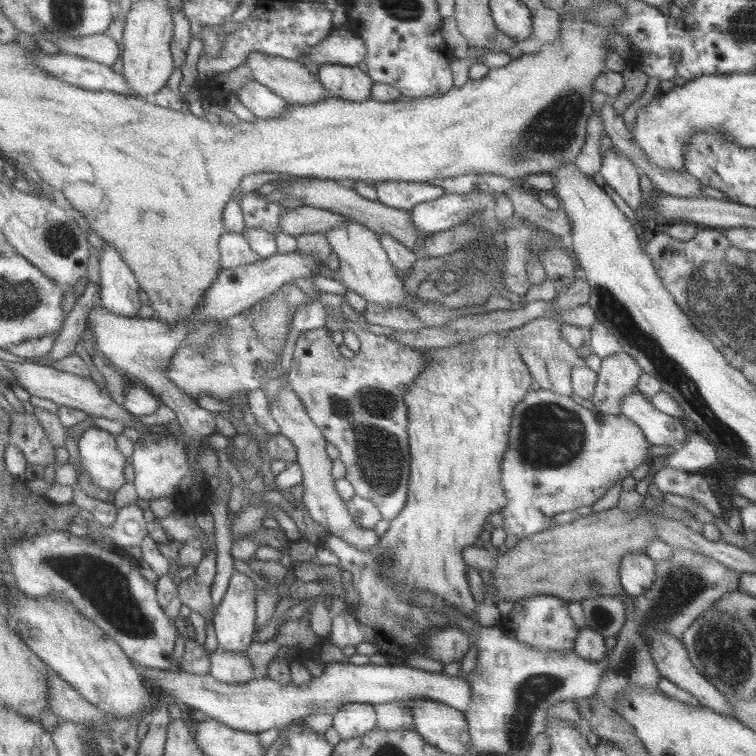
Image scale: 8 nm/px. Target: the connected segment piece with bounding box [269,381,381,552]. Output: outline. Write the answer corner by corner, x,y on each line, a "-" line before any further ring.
283,381
281,386
283,386
281,395
277,397
275,402
271,402
269,408
272,418
280,427
280,432
287,436
287,438
291,438
298,448
297,462
301,465
304,472
302,509
310,514
312,519
322,525
325,530
339,535
343,540
349,542
351,546
355,546
357,550
361,550
361,552
373,550
381,542
381,535
375,529
361,527
357,523
357,519
351,515
351,511
347,507
348,505
337,491
337,485
335,485
336,478
332,473
334,459
328,453
328,440
325,438
323,431
315,424
315,421
313,421
313,418
307,412
303,399
297,395
295,390
287,387
287,381

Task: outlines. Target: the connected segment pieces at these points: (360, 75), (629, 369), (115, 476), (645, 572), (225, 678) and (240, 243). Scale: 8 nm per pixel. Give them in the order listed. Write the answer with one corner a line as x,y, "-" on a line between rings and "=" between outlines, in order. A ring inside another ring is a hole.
323,64
318,68
318,76
329,94
353,102
365,102
373,94
374,78
359,66
345,64
=
625,352
601,359
593,394
589,401
601,414
617,416
622,412
621,401
636,390
641,368
=
89,427
78,440
78,448
84,469
99,488
114,494
127,484
127,457
117,448
115,434
103,427
=
645,553
623,555
619,565
619,578
623,591
630,596
637,596
655,581
655,561
=
220,646
212,652
211,672
217,680
227,684
239,684
257,678
254,662
245,652
229,652
=
227,231
219,240
219,252
225,269
239,268
239,266
256,264
264,260
255,250
252,250
243,233

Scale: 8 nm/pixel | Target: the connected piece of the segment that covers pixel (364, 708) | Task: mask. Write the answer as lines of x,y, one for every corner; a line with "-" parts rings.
348,703
334,715
334,727
341,740
360,738
378,729
378,715
368,703

